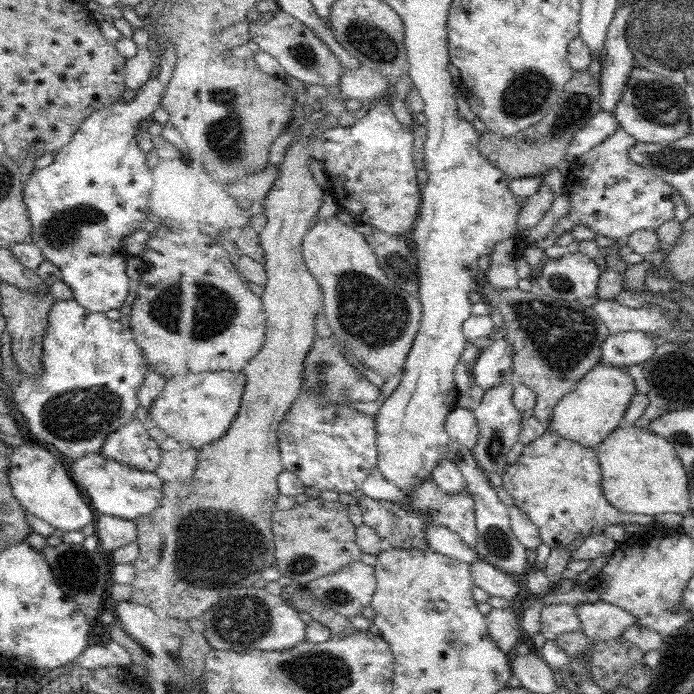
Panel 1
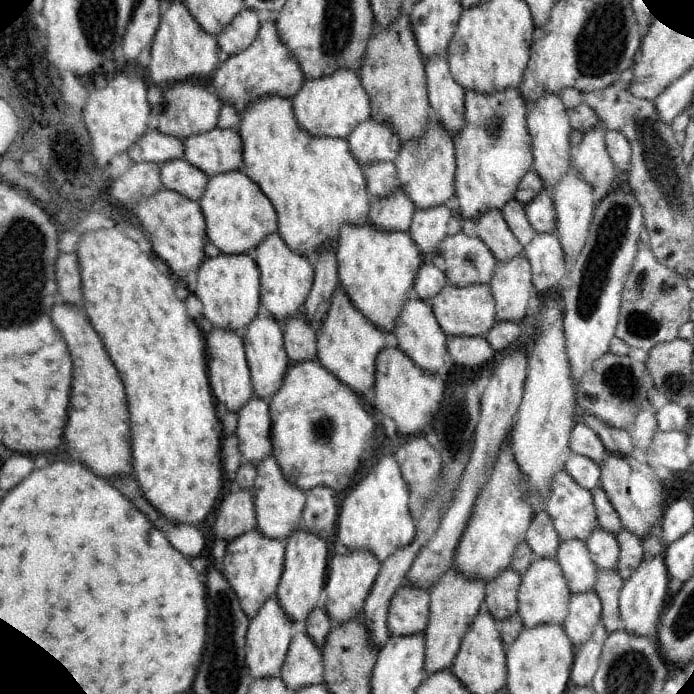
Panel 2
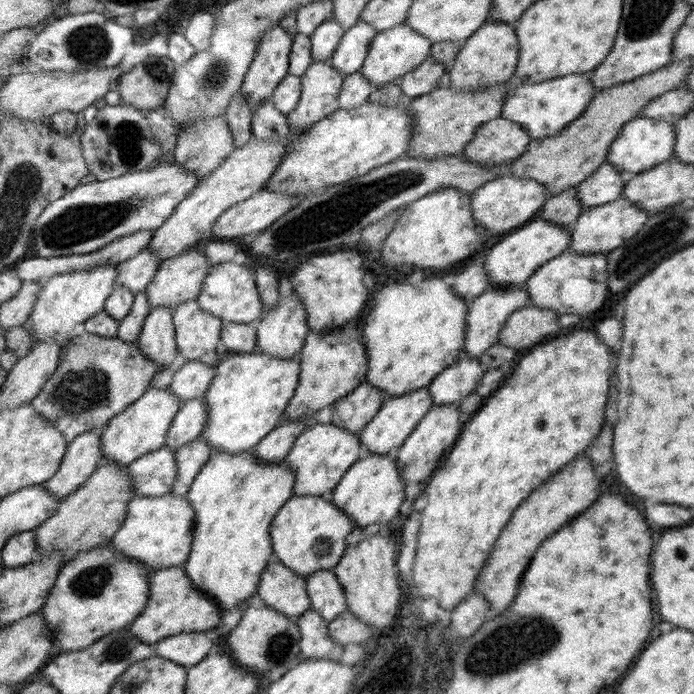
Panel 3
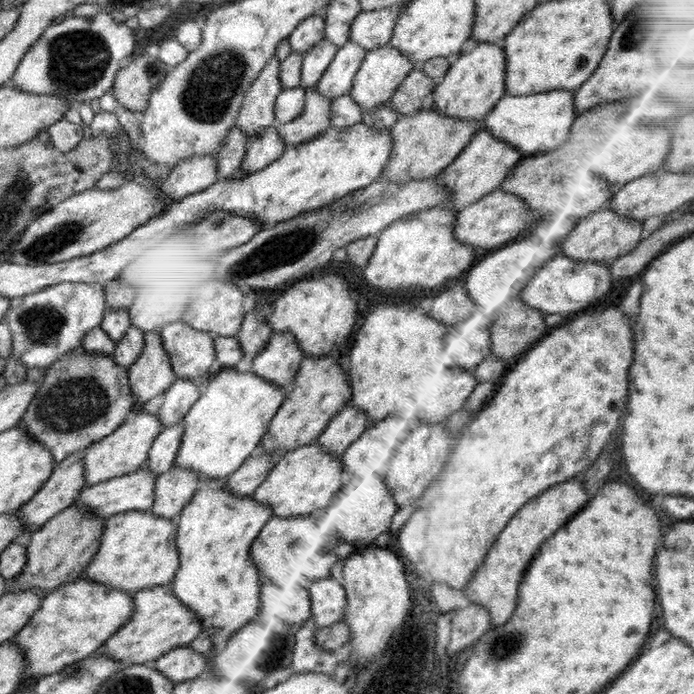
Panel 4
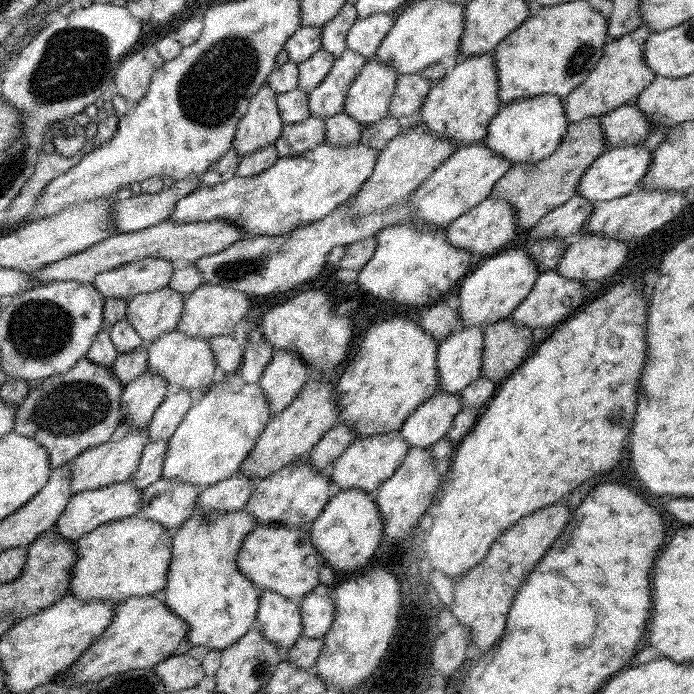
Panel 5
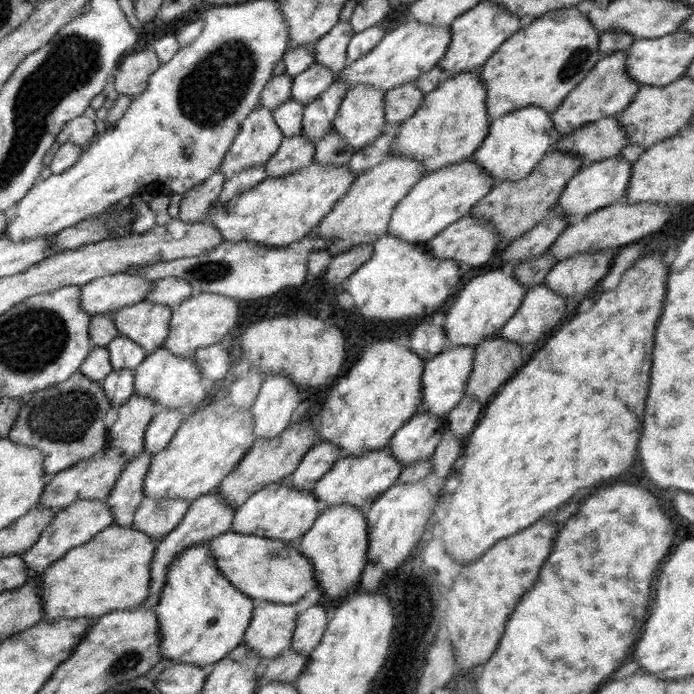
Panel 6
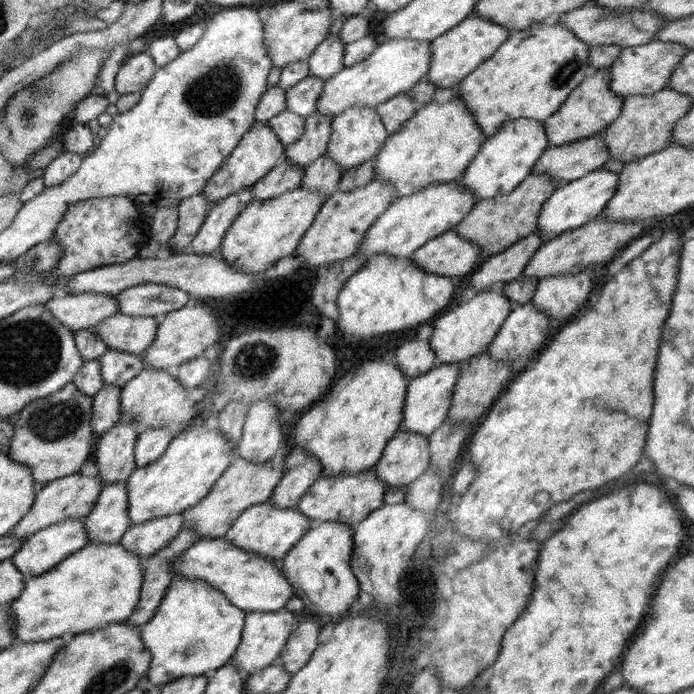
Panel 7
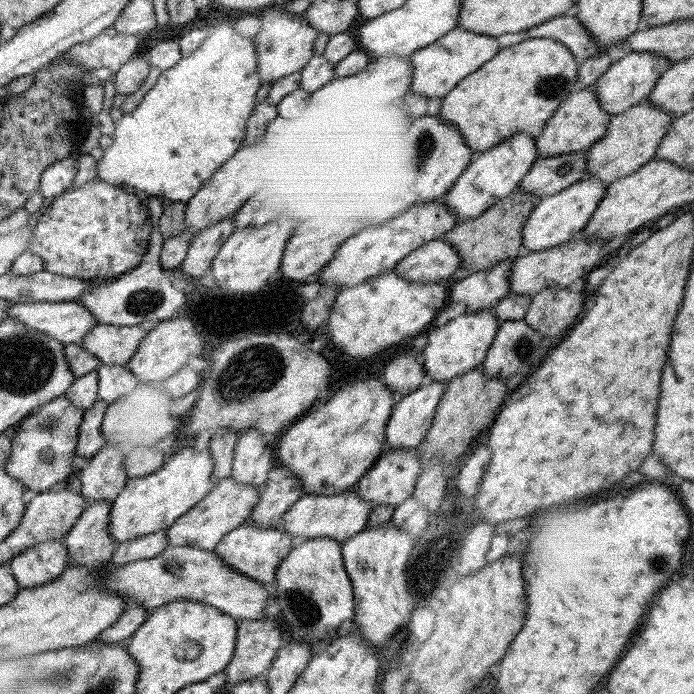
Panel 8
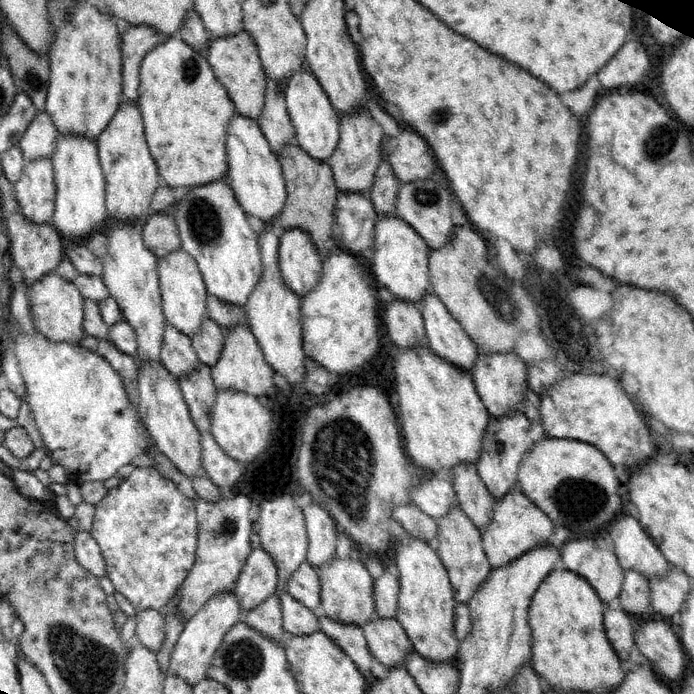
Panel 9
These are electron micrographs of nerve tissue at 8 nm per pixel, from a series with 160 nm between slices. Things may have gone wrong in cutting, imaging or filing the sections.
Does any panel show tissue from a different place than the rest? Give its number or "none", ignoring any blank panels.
1

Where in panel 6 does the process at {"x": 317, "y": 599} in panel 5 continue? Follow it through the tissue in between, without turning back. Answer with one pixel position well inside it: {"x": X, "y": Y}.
{"x": 310, "y": 628}

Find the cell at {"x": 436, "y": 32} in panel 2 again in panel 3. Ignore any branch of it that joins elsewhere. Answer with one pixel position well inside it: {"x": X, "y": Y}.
{"x": 19, "y": 512}

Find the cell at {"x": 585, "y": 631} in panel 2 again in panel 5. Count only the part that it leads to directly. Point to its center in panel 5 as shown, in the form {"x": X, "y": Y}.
{"x": 366, "y": 35}

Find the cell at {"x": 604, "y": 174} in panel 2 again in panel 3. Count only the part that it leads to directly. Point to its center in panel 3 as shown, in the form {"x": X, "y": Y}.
{"x": 16, "y": 311}

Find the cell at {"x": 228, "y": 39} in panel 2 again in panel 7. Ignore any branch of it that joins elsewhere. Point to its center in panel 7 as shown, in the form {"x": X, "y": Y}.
{"x": 185, "y": 693}

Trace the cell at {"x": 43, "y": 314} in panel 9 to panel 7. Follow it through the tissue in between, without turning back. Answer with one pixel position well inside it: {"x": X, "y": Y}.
{"x": 294, "y": 28}

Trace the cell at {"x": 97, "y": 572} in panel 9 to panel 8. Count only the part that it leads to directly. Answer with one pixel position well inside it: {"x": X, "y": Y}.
{"x": 56, "y": 180}

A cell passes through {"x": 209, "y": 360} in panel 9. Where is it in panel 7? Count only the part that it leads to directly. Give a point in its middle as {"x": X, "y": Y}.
{"x": 323, "y": 175}

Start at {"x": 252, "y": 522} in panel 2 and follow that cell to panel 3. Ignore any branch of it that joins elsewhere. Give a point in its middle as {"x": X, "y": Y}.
{"x": 527, "y": 326}

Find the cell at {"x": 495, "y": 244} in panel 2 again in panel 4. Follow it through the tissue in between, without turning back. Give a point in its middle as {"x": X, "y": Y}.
{"x": 151, "y": 375}

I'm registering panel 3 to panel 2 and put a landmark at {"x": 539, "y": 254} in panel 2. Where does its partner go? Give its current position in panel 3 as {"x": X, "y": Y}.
{"x": 151, "y": 263}

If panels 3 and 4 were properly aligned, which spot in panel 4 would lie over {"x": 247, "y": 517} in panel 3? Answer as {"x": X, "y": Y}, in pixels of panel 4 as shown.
{"x": 244, "y": 522}

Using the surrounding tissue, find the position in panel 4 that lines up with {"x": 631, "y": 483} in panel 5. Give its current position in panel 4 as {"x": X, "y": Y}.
{"x": 634, "y": 478}

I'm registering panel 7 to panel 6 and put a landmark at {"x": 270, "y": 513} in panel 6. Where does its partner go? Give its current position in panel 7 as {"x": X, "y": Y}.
{"x": 270, "y": 513}

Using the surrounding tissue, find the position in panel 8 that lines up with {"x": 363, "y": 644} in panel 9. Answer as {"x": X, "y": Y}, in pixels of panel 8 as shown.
{"x": 79, "y": 475}

